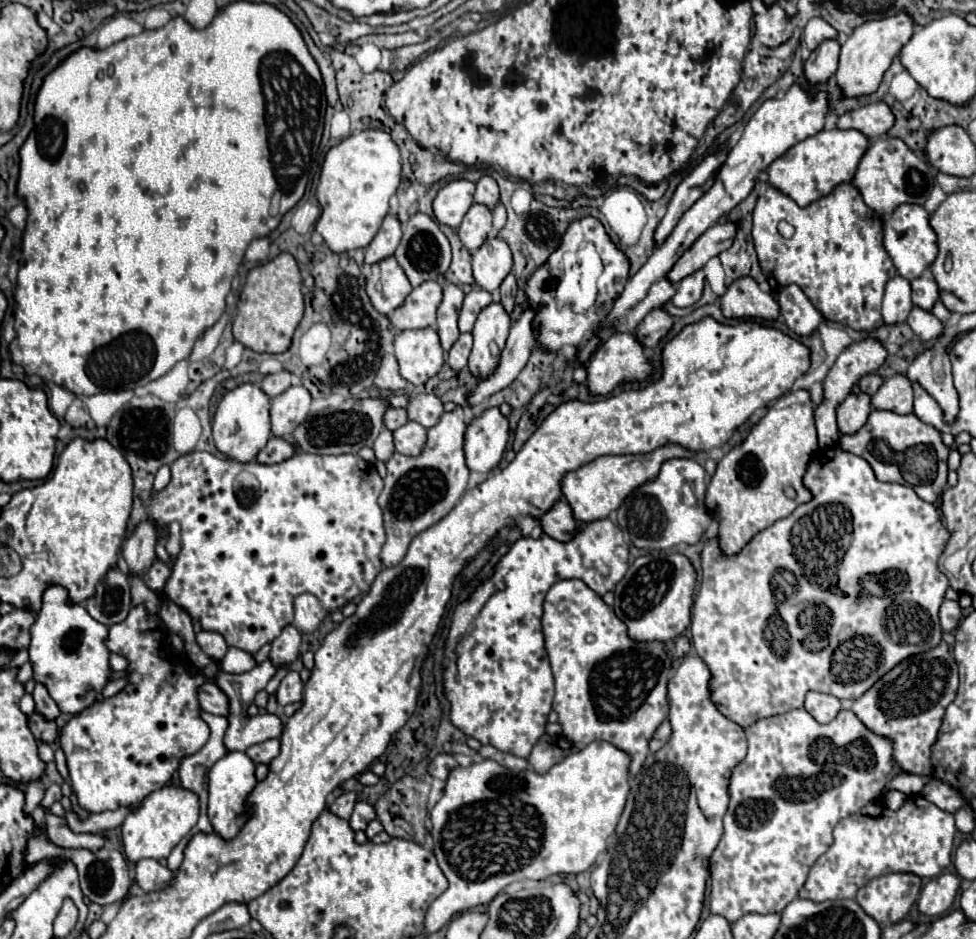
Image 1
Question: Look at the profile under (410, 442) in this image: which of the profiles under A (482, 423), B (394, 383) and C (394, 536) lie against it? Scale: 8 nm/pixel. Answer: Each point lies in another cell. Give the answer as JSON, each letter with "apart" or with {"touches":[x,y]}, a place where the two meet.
{"A":"apart","B":"apart","C":{"touches":[419,452]}}

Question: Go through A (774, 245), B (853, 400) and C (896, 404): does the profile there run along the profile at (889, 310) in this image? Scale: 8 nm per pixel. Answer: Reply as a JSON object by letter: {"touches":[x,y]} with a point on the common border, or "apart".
{"A":{"touches":[883,296]},"B":"apart","C":"apart"}

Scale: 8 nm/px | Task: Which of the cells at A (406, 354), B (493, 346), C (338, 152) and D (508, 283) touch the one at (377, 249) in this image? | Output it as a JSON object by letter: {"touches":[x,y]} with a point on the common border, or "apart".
{"A":"apart","B":"apart","C":{"touches":[377,232]},"D":"apart"}

